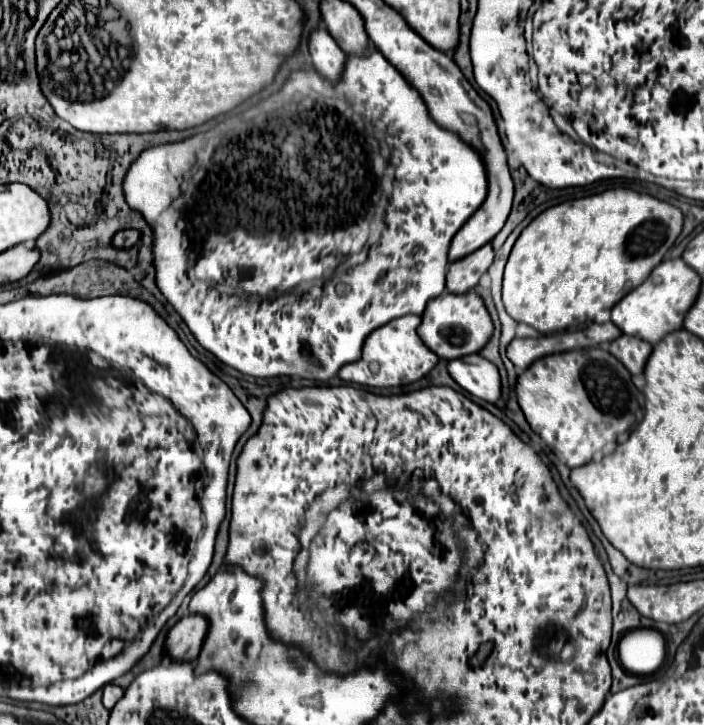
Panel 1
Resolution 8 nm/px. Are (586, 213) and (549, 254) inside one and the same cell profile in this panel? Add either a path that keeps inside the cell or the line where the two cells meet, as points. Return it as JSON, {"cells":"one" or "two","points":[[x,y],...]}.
{"cells":"one","points":[[572,233]]}

